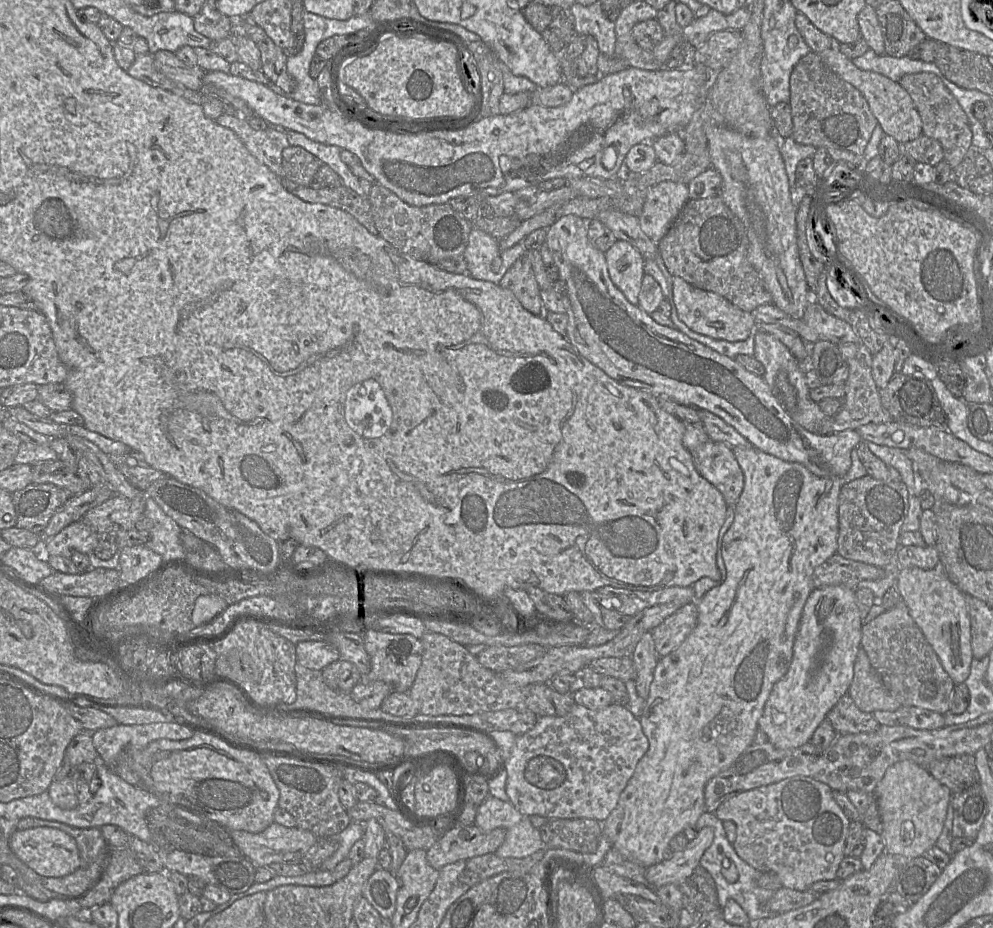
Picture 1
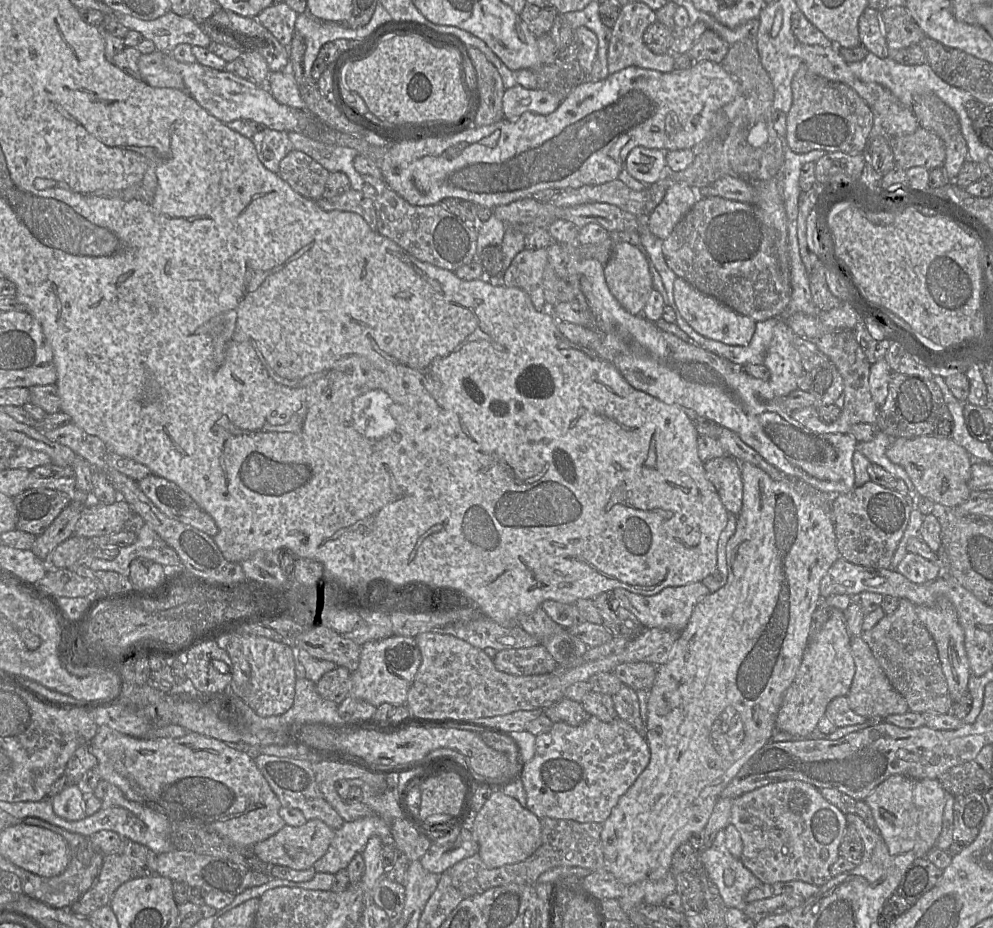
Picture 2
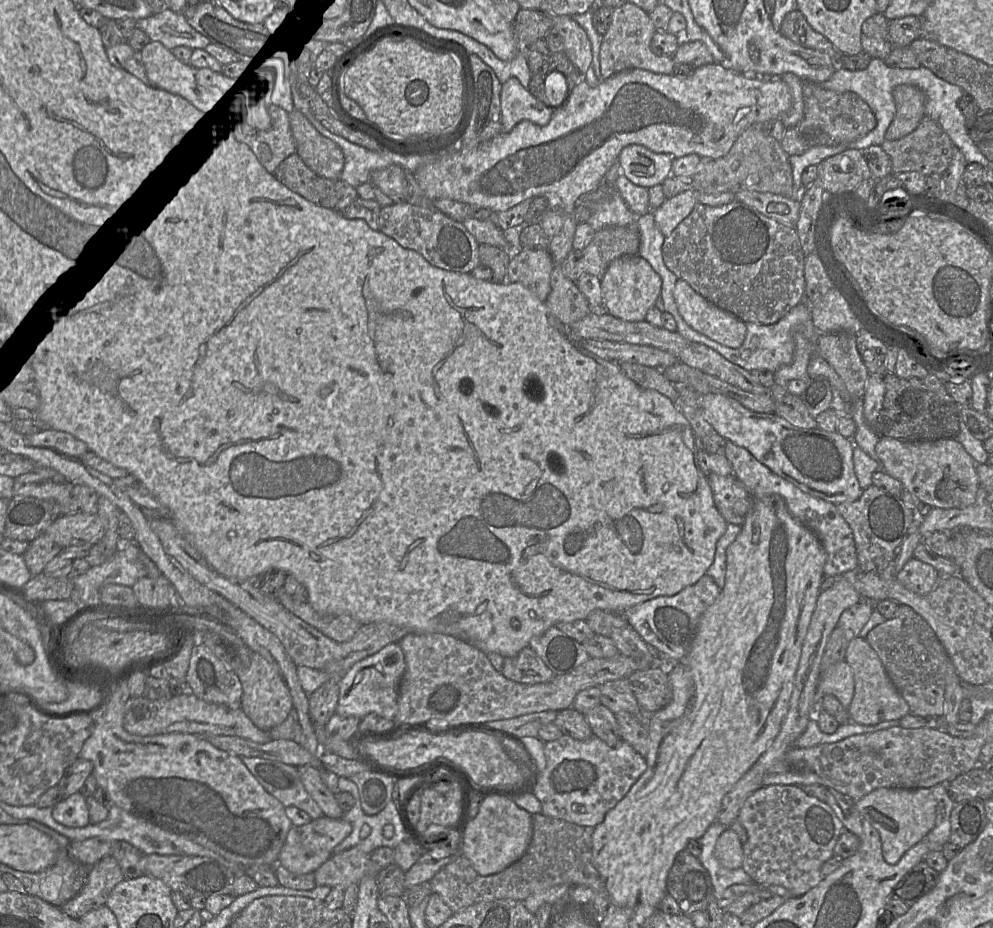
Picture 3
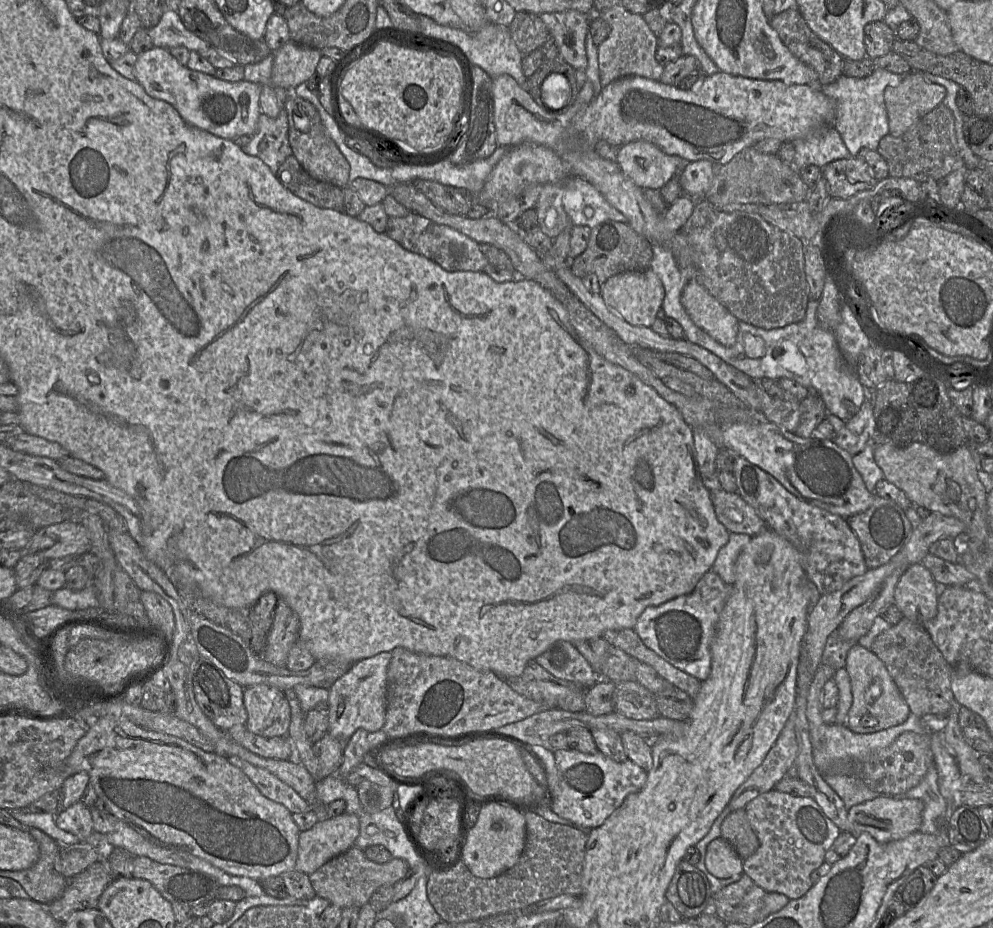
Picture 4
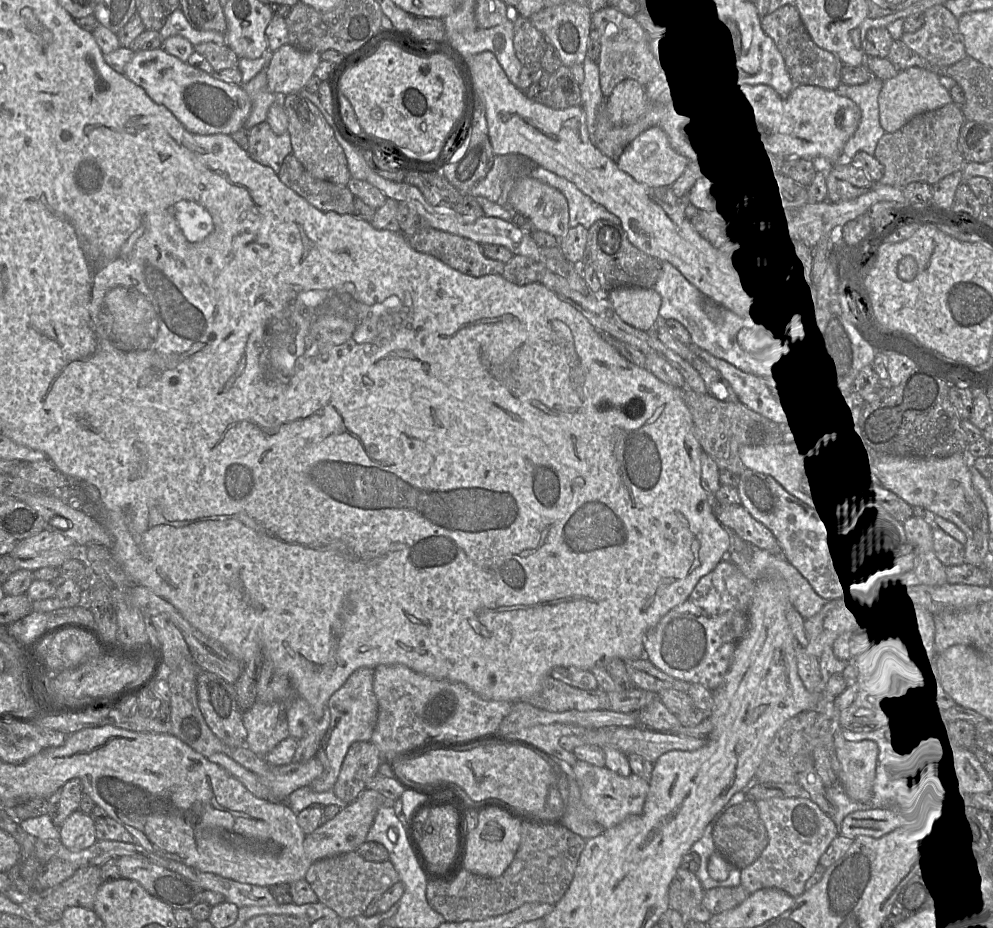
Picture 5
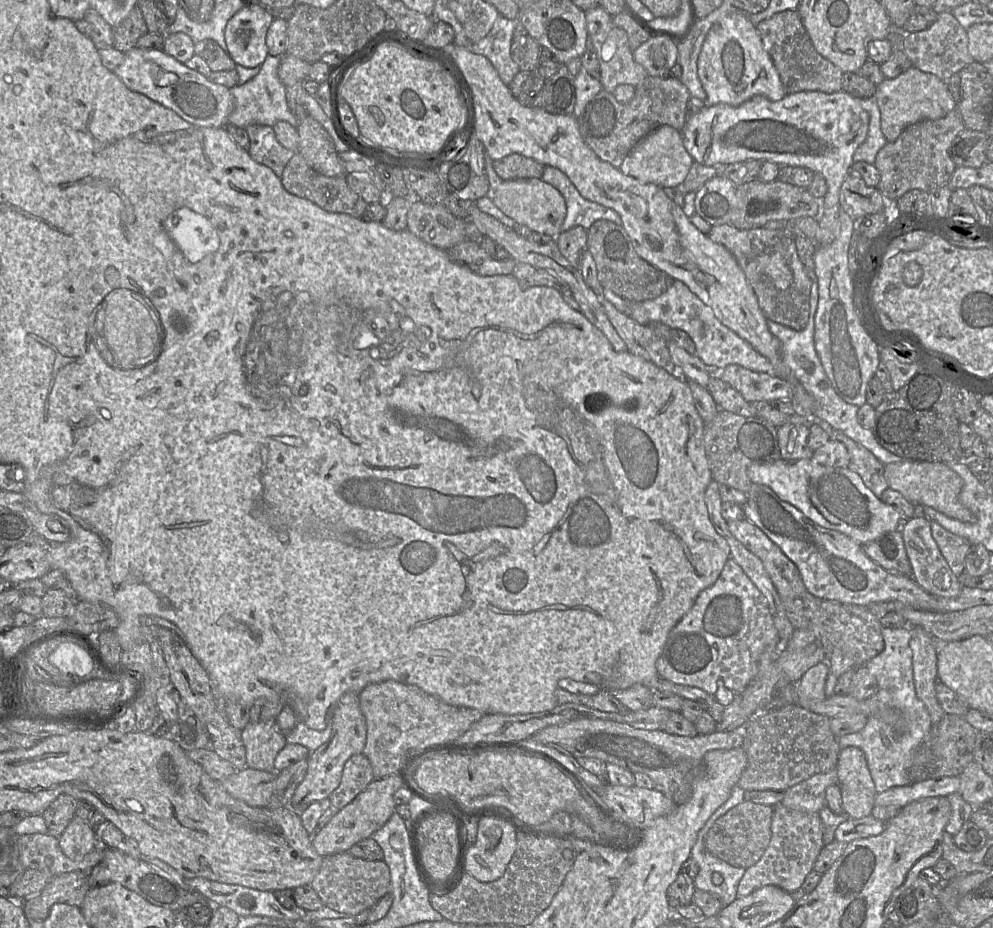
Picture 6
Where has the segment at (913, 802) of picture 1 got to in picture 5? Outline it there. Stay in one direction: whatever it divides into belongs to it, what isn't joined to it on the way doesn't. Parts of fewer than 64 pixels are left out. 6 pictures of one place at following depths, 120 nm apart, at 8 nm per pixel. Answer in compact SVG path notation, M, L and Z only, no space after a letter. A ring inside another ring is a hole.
M886 809L859 810L847 815L840 826L840 835L855 839L860 835L880 838L899 827L904 821Z

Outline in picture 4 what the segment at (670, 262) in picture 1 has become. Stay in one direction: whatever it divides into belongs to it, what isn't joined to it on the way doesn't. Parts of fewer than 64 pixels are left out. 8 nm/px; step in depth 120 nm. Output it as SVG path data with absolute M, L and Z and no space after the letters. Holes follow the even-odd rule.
M707 199L696 200L692 214L678 230L691 247L692 264L681 271L705 287L739 321L763 329L782 328L804 319L809 301L805 275L804 242L794 234L768 223L758 213L725 212Z

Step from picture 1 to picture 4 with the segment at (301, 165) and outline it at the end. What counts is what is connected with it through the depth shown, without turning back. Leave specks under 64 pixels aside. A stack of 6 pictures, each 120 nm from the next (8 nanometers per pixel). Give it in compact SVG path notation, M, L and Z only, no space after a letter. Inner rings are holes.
M291 154L275 173L279 181L293 194L320 208L343 211L343 189L311 177Z

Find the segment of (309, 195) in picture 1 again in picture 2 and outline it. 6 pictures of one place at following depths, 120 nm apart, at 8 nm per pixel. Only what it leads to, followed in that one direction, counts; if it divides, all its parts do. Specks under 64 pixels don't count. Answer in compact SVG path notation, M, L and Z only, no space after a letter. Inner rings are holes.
M351 188L339 196L321 198L315 202L325 211L354 212L362 216L373 231L377 231L374 199L364 195L361 190L357 191Z

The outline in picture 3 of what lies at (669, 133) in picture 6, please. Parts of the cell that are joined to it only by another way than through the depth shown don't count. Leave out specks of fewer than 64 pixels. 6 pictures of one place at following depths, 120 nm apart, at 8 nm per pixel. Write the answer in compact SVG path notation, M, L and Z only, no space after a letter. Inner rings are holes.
M632 144L618 156L621 172L635 185L650 188L662 184L670 176L673 154L657 153L643 145Z

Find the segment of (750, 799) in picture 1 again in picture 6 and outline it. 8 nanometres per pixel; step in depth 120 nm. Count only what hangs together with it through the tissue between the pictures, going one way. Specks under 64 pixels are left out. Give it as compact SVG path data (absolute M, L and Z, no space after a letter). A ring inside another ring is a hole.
M781 802L773 806L770 843L760 860L745 870L737 887L737 897L745 897L767 885L777 886L789 893L795 892L813 870L823 846L823 826L819 814L791 810Z

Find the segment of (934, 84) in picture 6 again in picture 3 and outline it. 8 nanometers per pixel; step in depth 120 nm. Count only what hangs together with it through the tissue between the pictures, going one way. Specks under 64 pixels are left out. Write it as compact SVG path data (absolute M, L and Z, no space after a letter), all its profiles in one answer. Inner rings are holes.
M908 84L896 86L892 91L896 114L885 132L885 140L900 139L914 131L924 117L925 94Z

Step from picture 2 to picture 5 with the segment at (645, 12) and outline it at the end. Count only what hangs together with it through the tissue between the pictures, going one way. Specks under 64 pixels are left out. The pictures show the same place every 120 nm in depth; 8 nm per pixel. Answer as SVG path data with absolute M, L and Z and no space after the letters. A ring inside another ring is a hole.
M608 6L591 14L591 28L594 28L600 36L600 53L597 66L599 71L599 85L603 96L608 98L614 87L625 79L633 79L644 85L653 74L656 65L646 50L646 40L649 38L643 38L639 34L631 18L625 16L617 9Z

